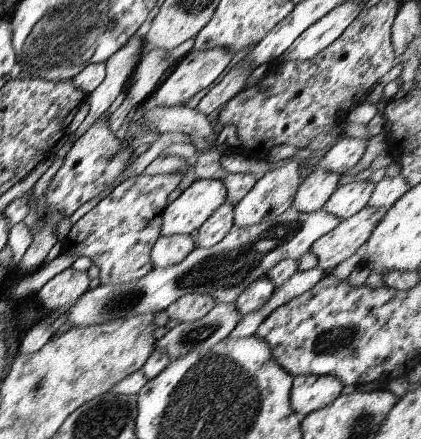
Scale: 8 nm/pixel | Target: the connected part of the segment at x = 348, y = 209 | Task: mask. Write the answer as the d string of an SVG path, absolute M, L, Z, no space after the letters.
M367 179L348 182L331 194L322 209L334 213L340 220L350 218L368 205L376 185Z

